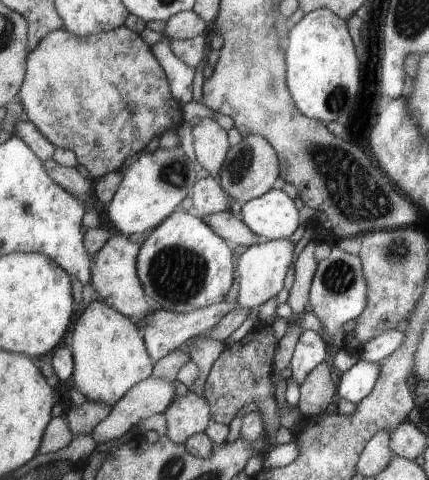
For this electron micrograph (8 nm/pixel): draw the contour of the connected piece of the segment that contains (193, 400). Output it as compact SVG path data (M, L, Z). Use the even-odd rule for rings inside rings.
M193 391L175 400L165 409L167 436L174 443L184 443L209 424L209 400Z

